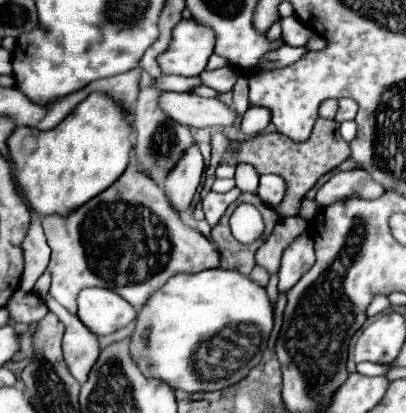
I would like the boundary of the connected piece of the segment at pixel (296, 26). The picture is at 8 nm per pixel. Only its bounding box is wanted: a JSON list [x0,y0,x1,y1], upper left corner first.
[282,17,314,47]

